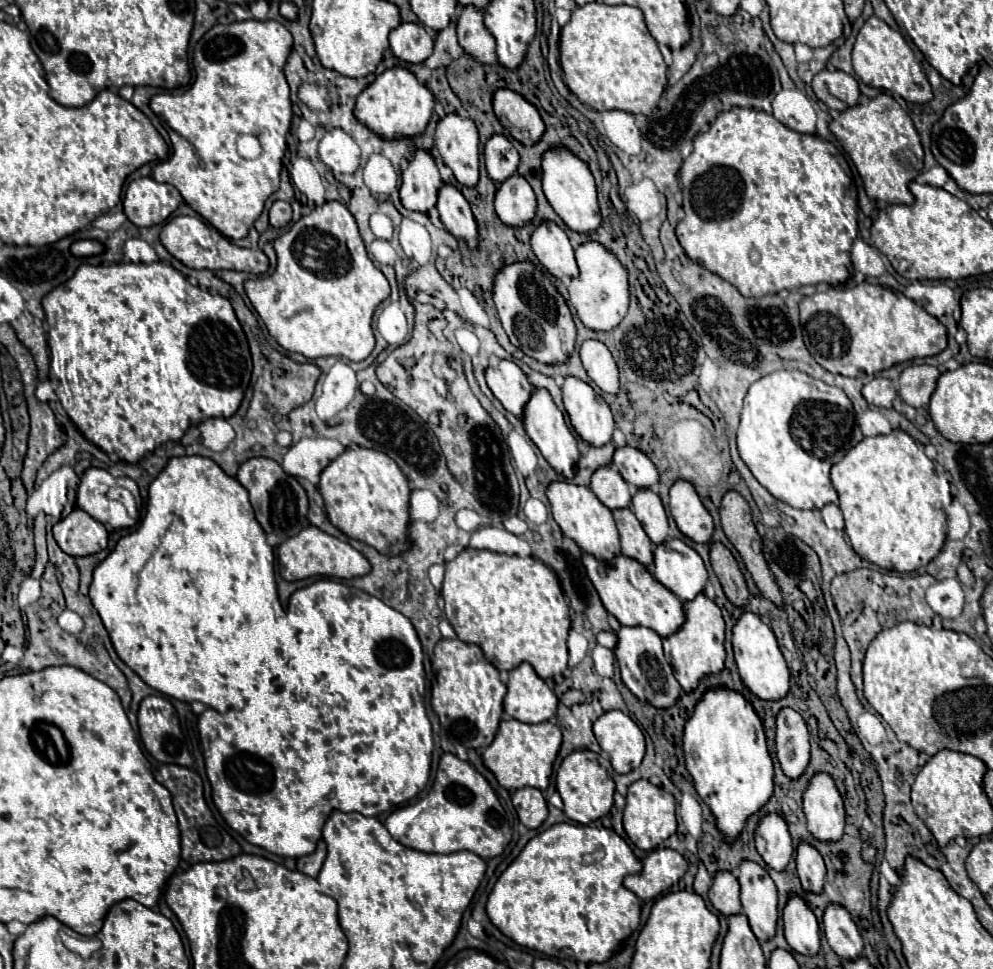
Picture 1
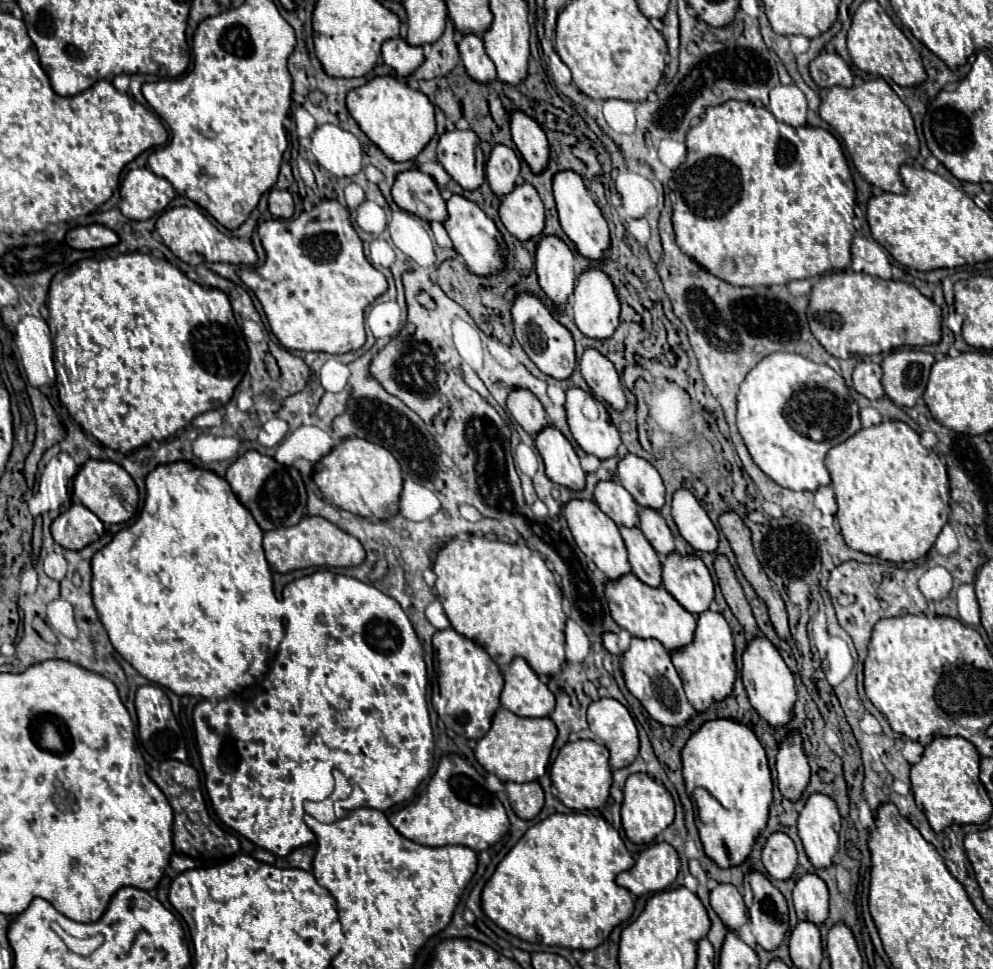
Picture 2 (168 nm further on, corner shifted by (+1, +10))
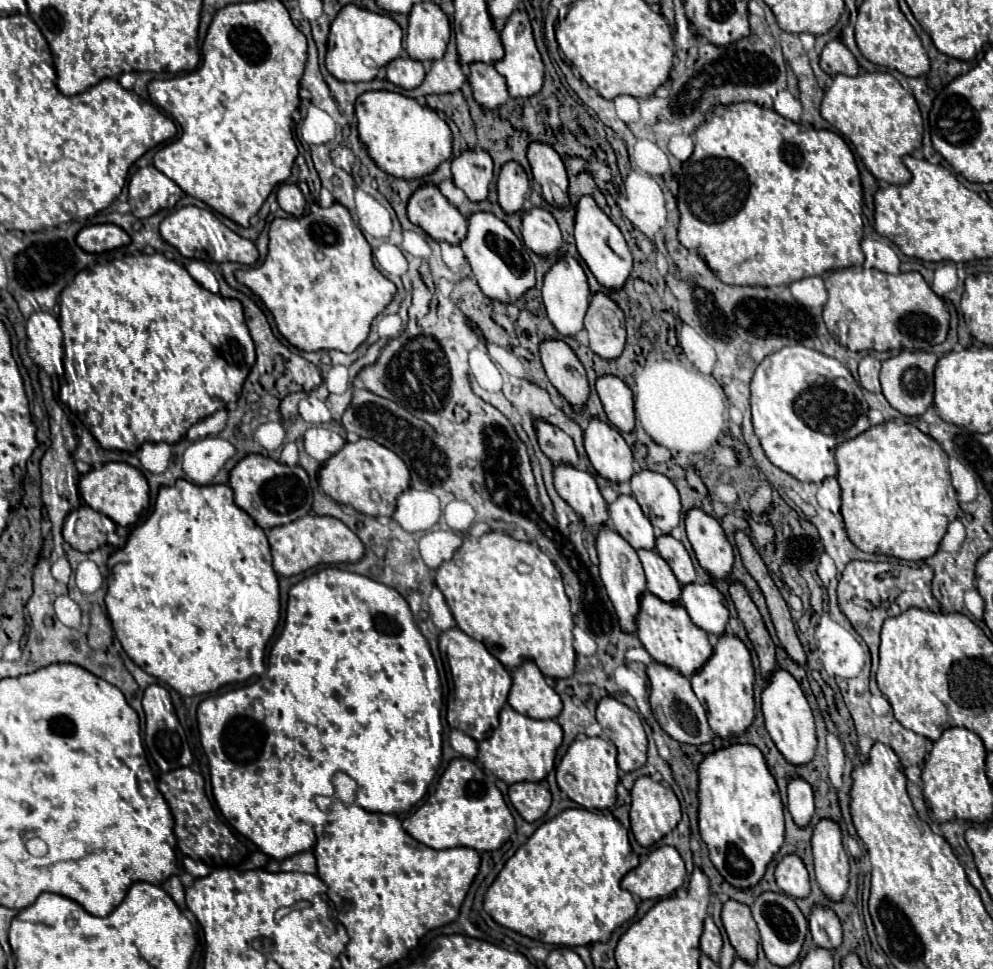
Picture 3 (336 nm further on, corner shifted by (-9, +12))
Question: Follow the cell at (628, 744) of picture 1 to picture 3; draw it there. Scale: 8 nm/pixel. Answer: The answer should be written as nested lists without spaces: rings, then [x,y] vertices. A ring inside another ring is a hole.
[[[602,698],[596,708],[596,720],[616,748],[618,748],[618,768],[622,772],[638,770],[646,764],[648,740],[644,726],[634,710],[614,698]]]

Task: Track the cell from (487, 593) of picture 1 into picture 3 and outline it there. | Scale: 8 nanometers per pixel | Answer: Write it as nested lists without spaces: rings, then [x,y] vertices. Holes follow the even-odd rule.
[[[488,532],[480,538],[464,534],[462,546],[454,552],[452,560],[444,562],[436,570],[436,586],[442,590],[458,628],[484,642],[488,652],[506,668],[516,668],[522,662],[532,660],[540,672],[550,678],[568,678],[574,672],[576,652],[572,648],[574,620],[570,600],[554,562],[536,544],[516,540],[504,532]]]

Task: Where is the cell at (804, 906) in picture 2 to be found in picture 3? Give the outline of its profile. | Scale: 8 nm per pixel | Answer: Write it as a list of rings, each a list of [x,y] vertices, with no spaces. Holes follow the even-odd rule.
[[[816,906],[810,916],[810,932],[814,938],[816,948],[826,948],[826,950],[836,950],[842,942],[842,928],[840,920],[830,908]]]

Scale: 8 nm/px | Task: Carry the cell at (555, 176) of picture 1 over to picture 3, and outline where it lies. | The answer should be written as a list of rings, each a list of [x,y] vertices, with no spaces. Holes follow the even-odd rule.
[[[582,196],[578,202],[574,238],[576,238],[578,254],[582,256],[594,278],[604,286],[604,290],[620,292],[632,270],[632,254],[618,226],[596,206],[596,202],[590,196]]]

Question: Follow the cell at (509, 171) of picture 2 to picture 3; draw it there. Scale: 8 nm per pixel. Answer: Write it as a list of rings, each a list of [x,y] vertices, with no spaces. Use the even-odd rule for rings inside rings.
[[[508,162],[498,176],[498,204],[506,214],[522,210],[528,194],[528,176],[518,162]]]

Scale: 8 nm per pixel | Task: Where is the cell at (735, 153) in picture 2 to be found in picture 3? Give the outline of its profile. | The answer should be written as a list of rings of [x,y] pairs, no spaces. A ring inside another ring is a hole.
[[[740,102],[740,104],[728,104],[728,106],[716,106],[710,120],[702,124],[694,134],[694,152],[692,156],[682,162],[682,172],[678,176],[680,186],[680,226],[678,226],[678,240],[688,250],[696,250],[698,256],[710,266],[710,270],[724,282],[724,284],[738,284],[738,286],[782,286],[796,282],[806,276],[822,276],[836,268],[850,268],[850,266],[862,266],[864,254],[860,248],[862,242],[862,184],[860,174],[856,168],[856,160],[848,144],[830,130],[814,130],[796,122],[788,122],[786,118],[780,118],[770,108],[756,106],[754,102]]]

